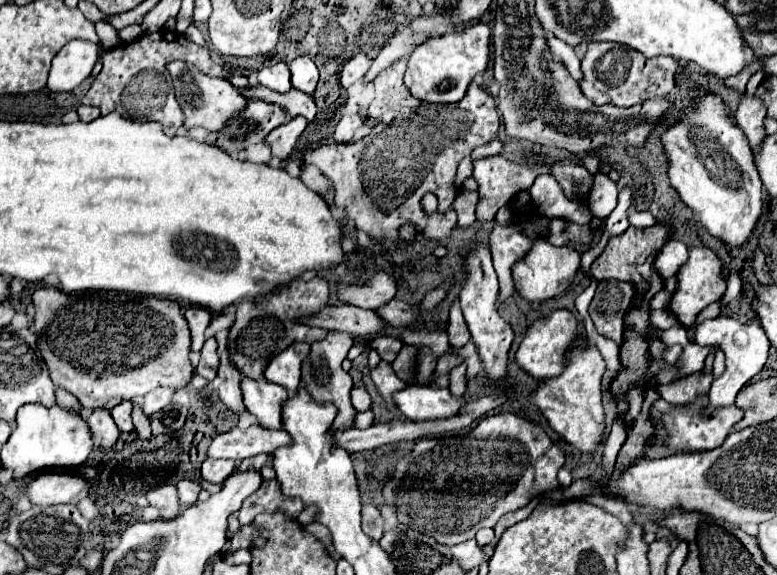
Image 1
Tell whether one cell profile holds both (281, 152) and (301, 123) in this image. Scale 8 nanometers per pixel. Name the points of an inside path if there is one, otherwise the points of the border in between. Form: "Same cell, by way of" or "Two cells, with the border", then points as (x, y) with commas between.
Same cell, by way of (290, 138)

